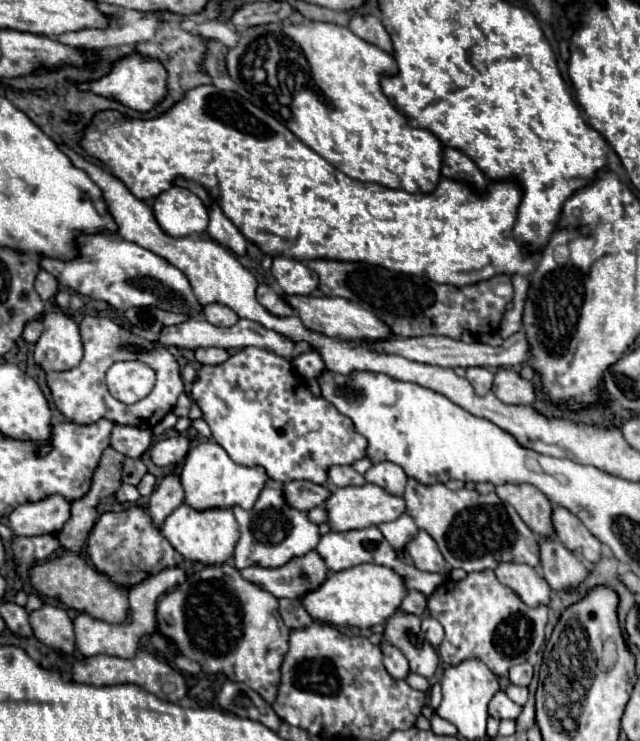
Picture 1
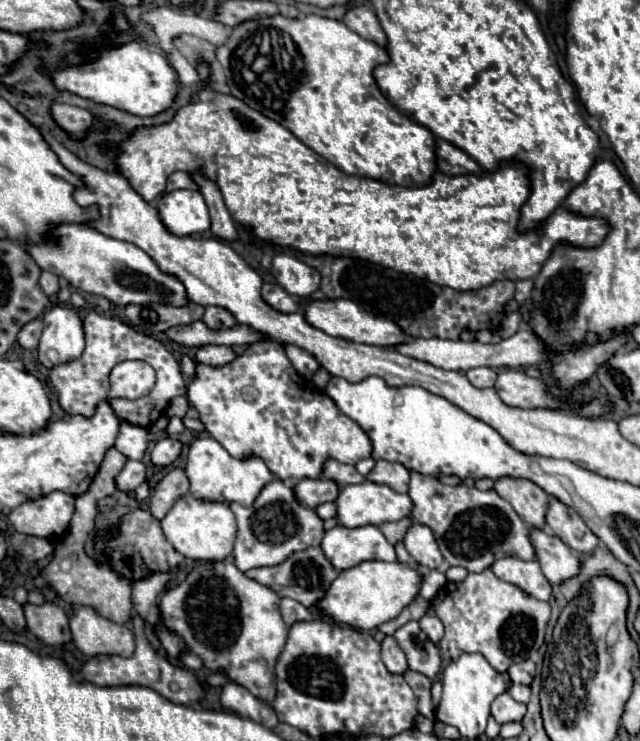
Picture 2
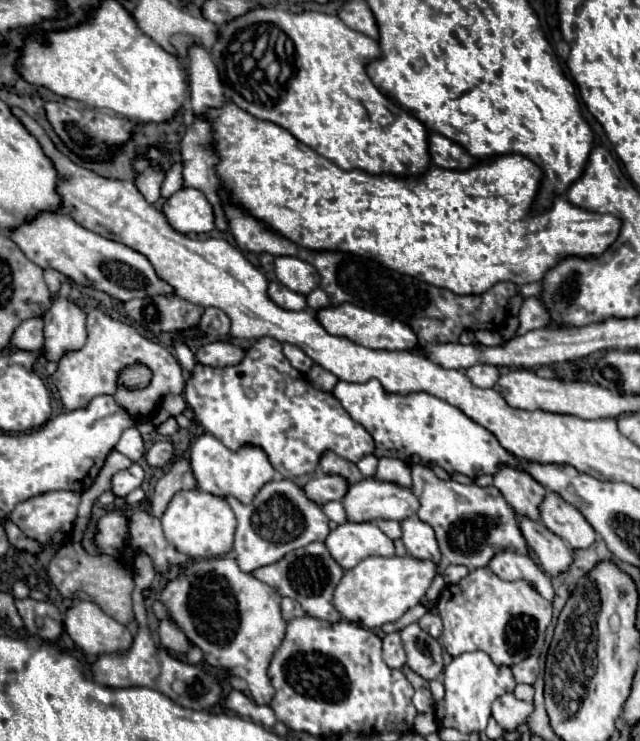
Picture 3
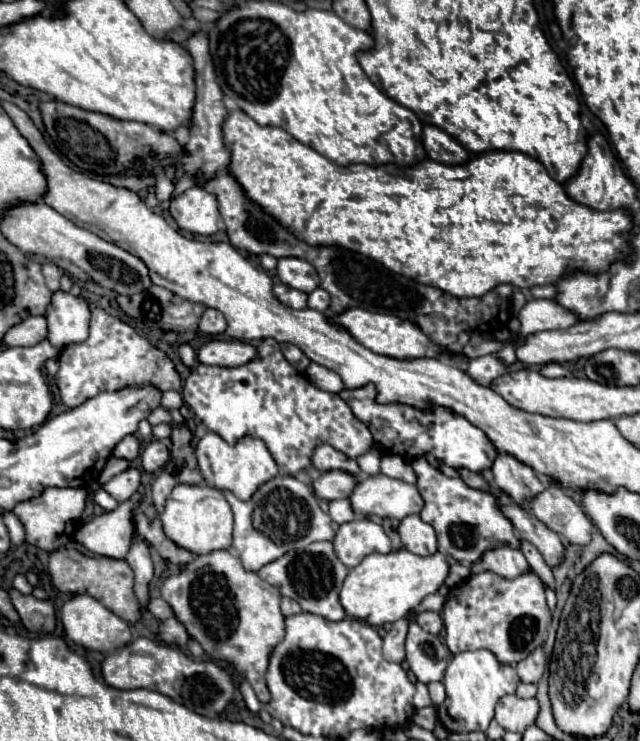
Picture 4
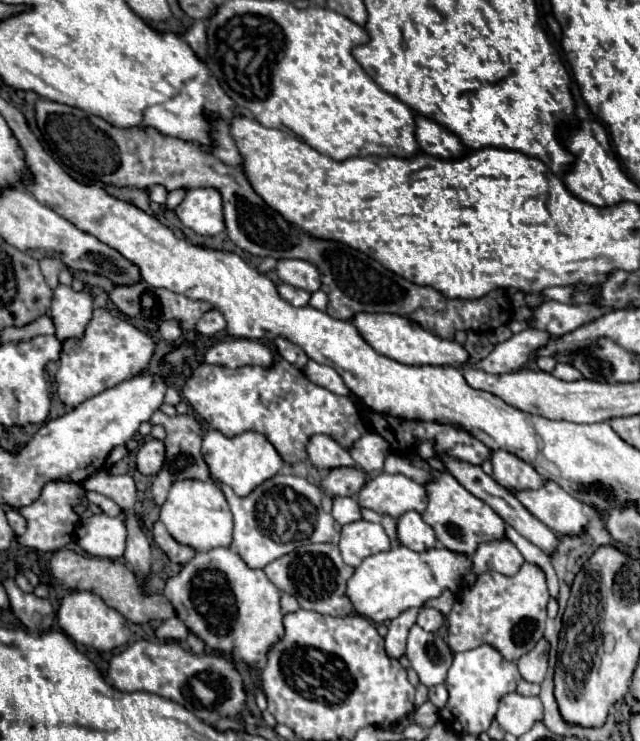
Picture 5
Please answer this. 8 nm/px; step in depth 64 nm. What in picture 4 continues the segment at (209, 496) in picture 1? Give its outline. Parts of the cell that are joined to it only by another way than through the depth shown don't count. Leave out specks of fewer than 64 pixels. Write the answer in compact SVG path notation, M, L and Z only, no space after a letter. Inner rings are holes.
M206 432L196 444L196 454L206 484L220 490L230 490L242 500L250 500L250 496L258 490L258 486L262 486L262 482L268 482L278 474L278 464L268 446L260 438L252 436L244 436L236 444L228 444L216 432Z

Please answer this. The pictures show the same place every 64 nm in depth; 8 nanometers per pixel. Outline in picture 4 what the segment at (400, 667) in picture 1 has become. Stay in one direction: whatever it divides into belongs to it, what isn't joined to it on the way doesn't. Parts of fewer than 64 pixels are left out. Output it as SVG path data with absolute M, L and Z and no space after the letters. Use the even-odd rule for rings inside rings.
M400 618L392 624L392 630L384 636L384 658L390 662L402 662L404 660L404 640L408 632L410 620Z

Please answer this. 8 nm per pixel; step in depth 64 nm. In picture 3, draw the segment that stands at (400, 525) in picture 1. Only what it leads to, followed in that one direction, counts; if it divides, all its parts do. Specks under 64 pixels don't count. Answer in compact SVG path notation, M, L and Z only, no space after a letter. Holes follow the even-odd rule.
M378 520L376 524L378 524L378 526L380 526L380 530L382 530L386 536L390 536L392 540L400 538L400 534L402 534L400 522L386 522L386 520Z

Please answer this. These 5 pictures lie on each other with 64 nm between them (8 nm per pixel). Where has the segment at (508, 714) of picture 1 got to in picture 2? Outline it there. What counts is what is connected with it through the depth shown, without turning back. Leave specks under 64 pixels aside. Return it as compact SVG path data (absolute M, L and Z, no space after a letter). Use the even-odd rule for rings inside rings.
M508 692L500 694L500 696L492 702L492 716L496 718L498 724L522 722L524 714L526 714L526 704L516 702Z

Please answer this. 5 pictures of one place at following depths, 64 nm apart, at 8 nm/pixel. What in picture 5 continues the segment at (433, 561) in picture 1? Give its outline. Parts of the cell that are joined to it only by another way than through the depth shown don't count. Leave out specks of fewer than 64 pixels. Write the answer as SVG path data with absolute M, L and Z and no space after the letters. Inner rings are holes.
M414 510L410 512L404 512L400 518L398 518L398 540L414 550L414 552L422 552L422 550L428 550L436 544L436 536L434 536L434 530L422 520L422 516Z

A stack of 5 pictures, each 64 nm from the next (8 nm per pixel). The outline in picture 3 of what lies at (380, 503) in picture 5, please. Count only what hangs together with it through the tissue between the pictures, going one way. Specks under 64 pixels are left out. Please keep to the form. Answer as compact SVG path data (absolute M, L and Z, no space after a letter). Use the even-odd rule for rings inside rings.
M362 478L356 484L350 484L348 494L342 500L350 522L370 522L370 520L398 520L410 518L418 512L420 502L410 488L402 488L394 482L384 482L378 478Z

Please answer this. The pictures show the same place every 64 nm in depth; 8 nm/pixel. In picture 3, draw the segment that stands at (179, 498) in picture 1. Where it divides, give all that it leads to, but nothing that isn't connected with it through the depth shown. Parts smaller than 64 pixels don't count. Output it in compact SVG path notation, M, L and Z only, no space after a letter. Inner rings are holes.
M176 460L168 466L164 476L154 486L154 498L152 498L152 514L160 518L172 498L178 490L192 490L196 488L196 478L192 474L192 466L188 460Z

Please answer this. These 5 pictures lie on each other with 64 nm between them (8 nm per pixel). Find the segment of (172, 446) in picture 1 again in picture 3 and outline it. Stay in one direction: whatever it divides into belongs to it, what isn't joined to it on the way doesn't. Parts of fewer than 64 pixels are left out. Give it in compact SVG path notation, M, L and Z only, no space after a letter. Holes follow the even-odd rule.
M166 440L154 442L146 452L146 462L148 466L154 466L154 468L162 468L164 464L170 462L170 458L172 458L172 446Z

